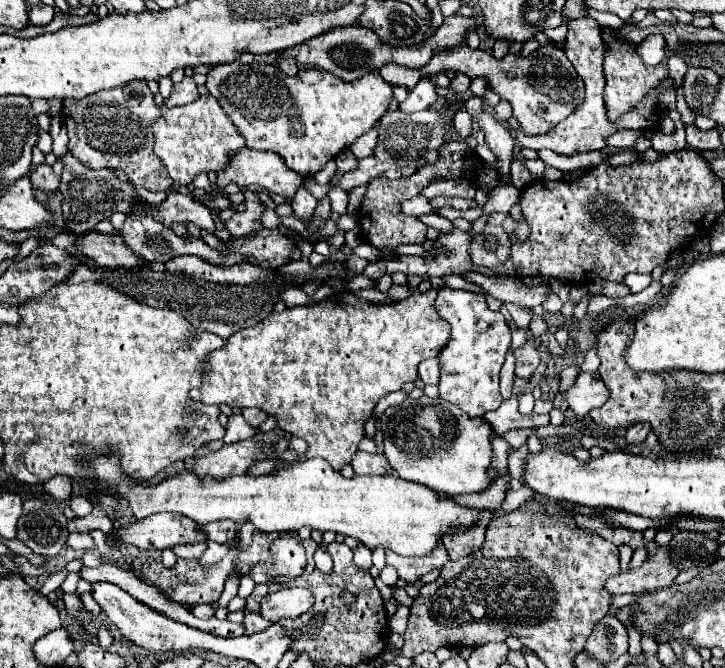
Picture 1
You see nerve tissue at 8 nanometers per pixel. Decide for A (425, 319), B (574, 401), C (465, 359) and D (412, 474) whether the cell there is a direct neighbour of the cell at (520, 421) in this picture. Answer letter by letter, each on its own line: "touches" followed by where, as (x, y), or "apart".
A: apart
B: apart
C: touches (492, 410)
D: touches (488, 424)

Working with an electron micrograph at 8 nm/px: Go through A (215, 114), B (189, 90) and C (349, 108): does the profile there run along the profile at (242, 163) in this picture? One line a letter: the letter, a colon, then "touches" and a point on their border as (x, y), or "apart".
A: touches (229, 157)
B: apart
C: touches (279, 156)

